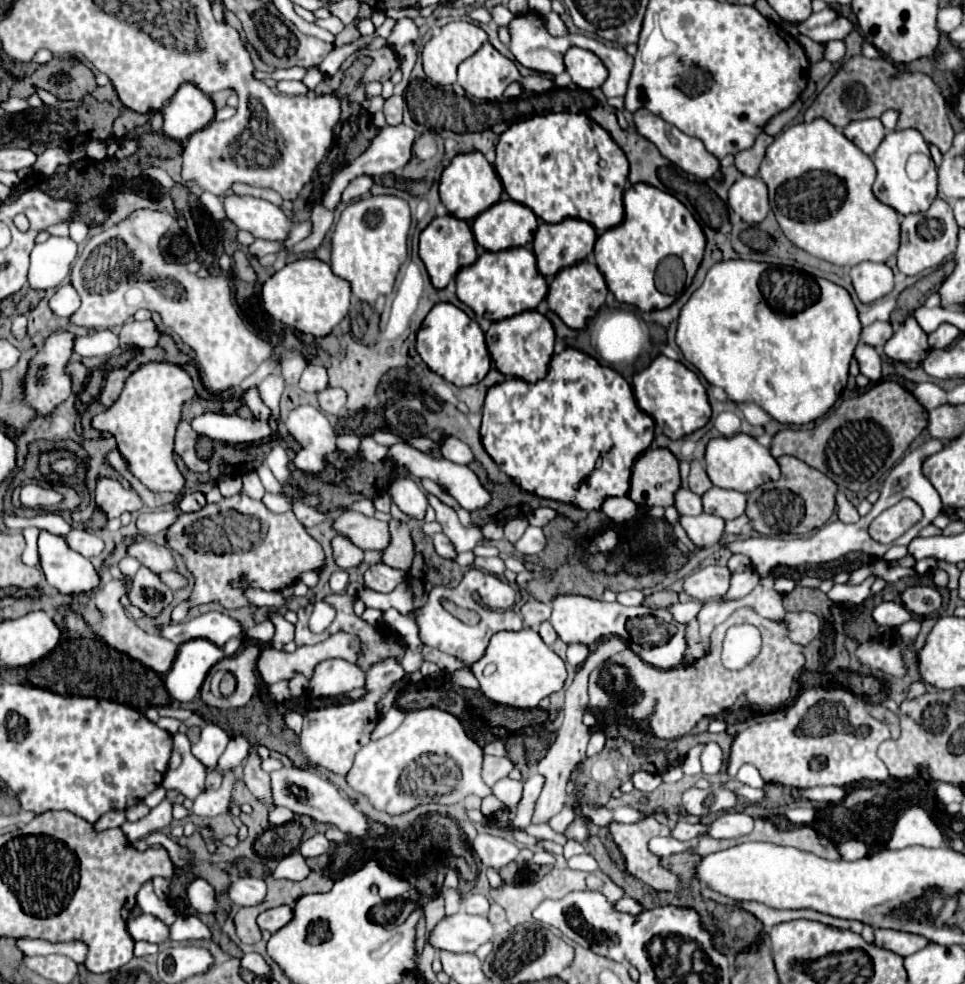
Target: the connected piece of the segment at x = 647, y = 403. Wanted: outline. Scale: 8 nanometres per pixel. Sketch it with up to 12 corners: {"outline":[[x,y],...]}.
{"outline":[[663,354],[633,376],[671,440],[711,418],[697,374]]}

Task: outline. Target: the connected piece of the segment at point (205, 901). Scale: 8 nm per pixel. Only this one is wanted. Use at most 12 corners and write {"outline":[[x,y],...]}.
{"outline":[[199,876],[187,900],[199,914],[217,910],[213,886]]}

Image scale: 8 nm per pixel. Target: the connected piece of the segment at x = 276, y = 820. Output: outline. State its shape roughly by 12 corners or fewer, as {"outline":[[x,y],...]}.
{"outline":[[275,808],[269,812],[273,826],[293,820],[293,812],[287,808]]}

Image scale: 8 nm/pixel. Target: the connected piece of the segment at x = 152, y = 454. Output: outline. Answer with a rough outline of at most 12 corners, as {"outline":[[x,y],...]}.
{"outline":[[147,362],[93,418],[151,492],[185,484],[173,460],[189,374]]}

